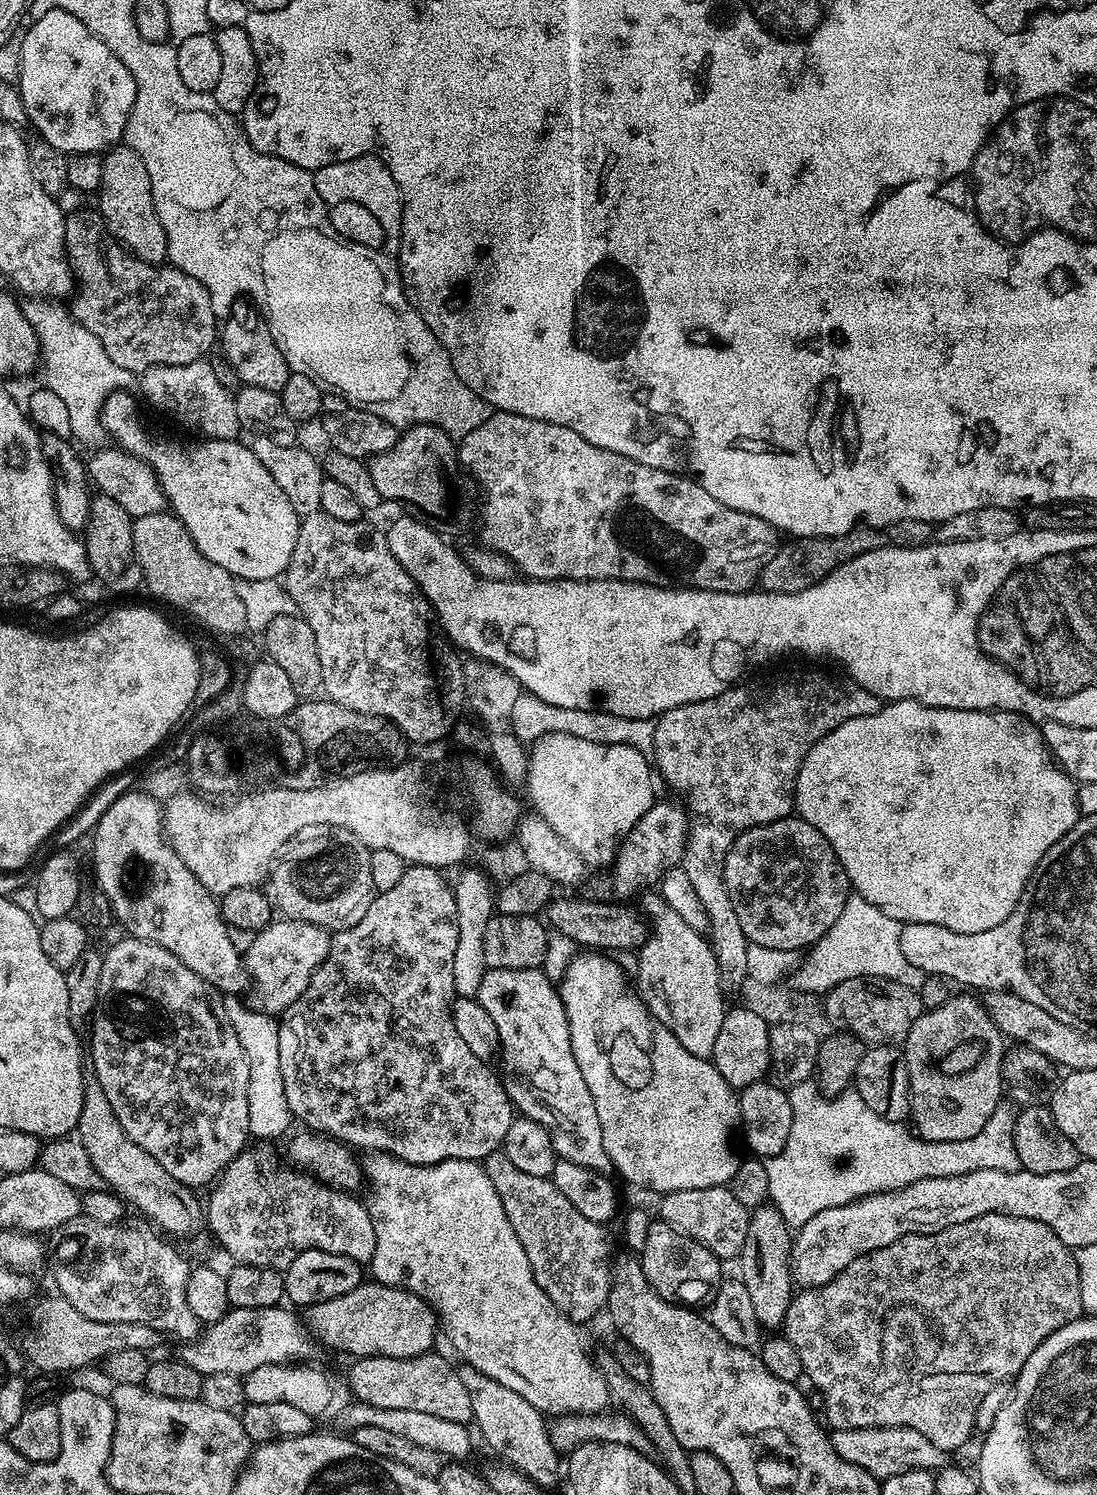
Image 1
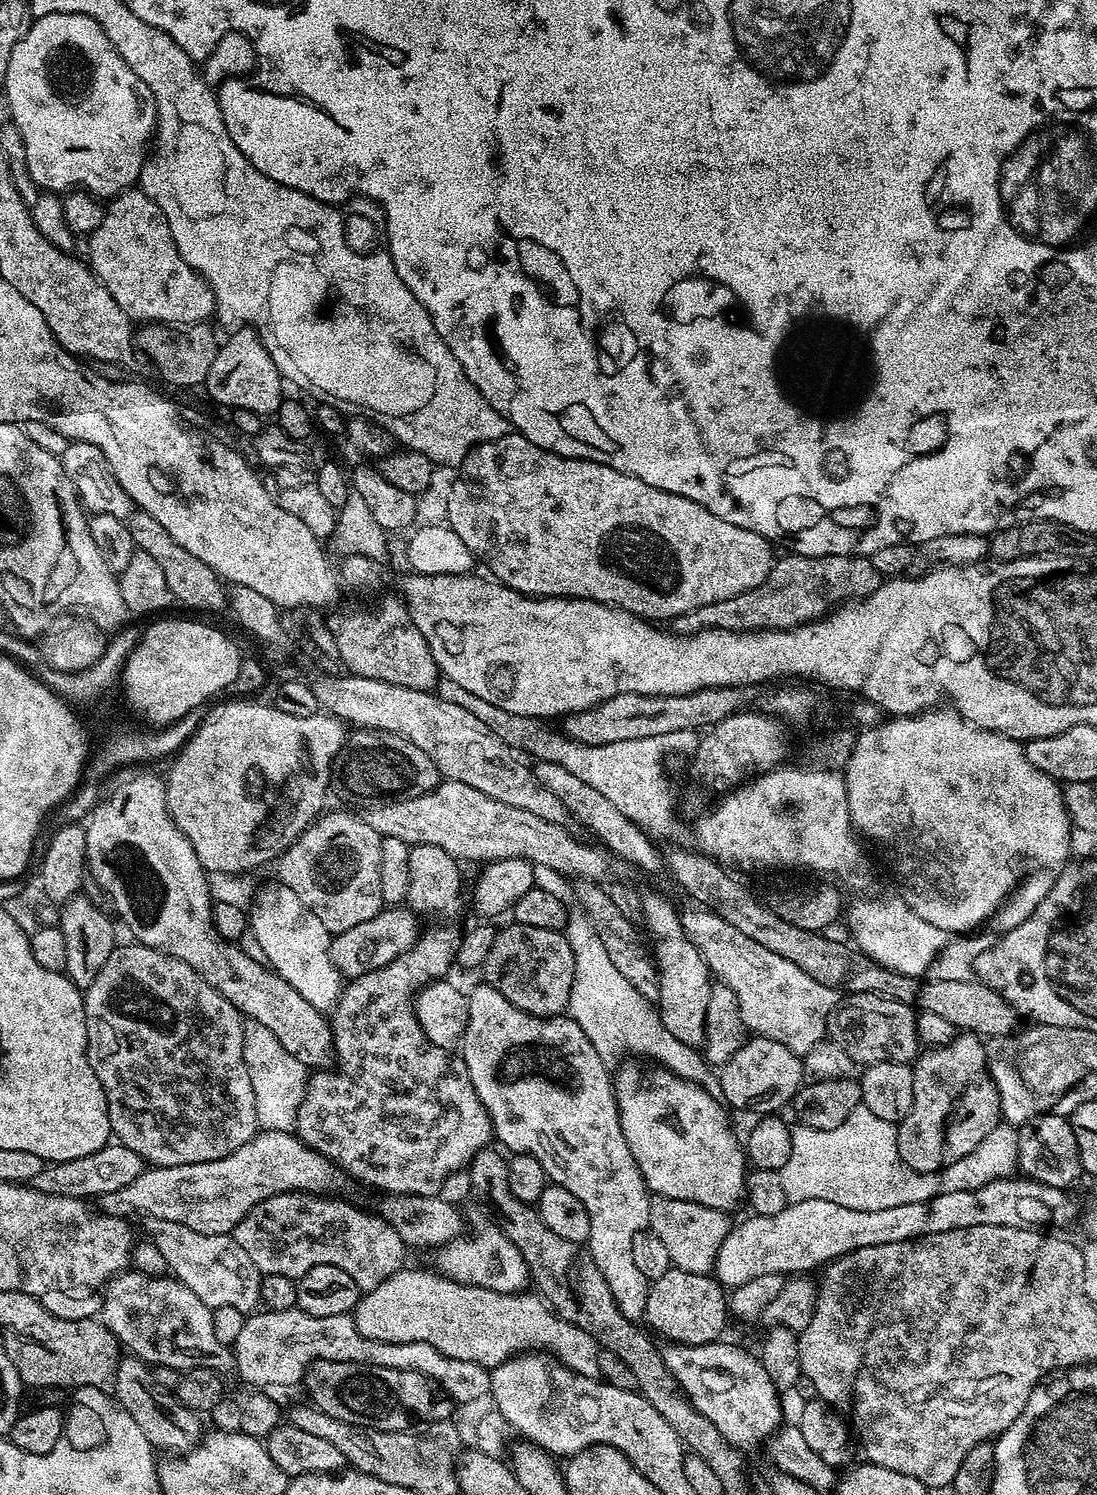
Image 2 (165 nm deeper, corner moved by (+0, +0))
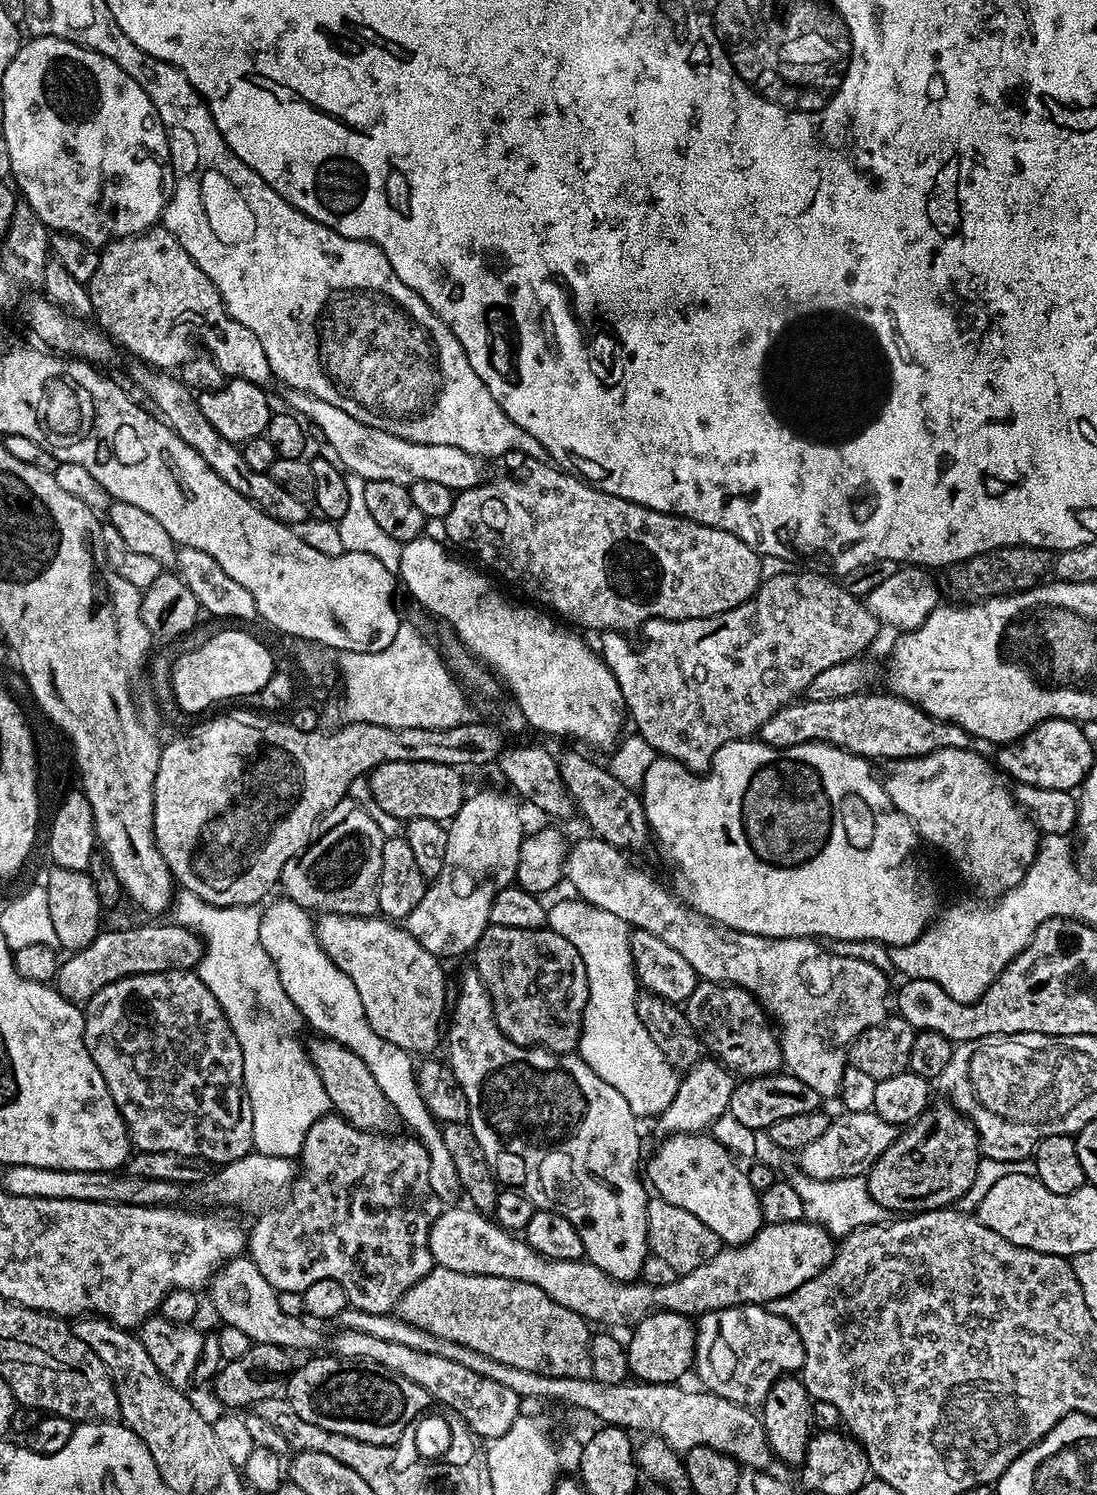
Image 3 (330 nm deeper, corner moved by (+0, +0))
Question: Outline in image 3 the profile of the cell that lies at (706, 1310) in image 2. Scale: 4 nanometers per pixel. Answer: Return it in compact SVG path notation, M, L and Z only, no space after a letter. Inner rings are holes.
M651 1312L645 1320L638 1321L635 1326L631 1329L632 1341L627 1341L626 1347L628 1349L628 1371L639 1383L642 1384L675 1384L683 1381L683 1376L689 1375L690 1369L693 1367L696 1358L696 1325L689 1317L678 1314L677 1312Z

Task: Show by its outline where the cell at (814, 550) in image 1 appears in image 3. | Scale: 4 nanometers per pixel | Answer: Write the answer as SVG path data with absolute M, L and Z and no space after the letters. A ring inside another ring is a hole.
M816 570L804 571L808 572L780 572L777 576L770 577L769 580L767 577L761 583L760 589L746 602L734 606L734 610L726 610L722 614L714 614L710 618L648 620L638 630L640 645L637 648L628 641L629 637L625 633L606 631L599 633L598 651L622 690L627 715L630 717L631 723L632 720L636 723L635 731L642 738L646 738L646 742L650 742L650 746L657 754L669 760L678 761L691 772L703 774L708 771L712 764L712 755L719 748L726 746L726 742L731 740L747 740L755 737L767 720L774 718L780 710L799 697L796 696L799 692L800 695L807 693L810 682L814 682L814 678L818 678L818 674L822 674L822 670L830 670L830 666L838 666L842 662L863 657L867 653L864 651L875 642L876 635L882 631L880 621L868 608L867 603L861 597L847 592L843 583L837 582L831 575L821 574Z

